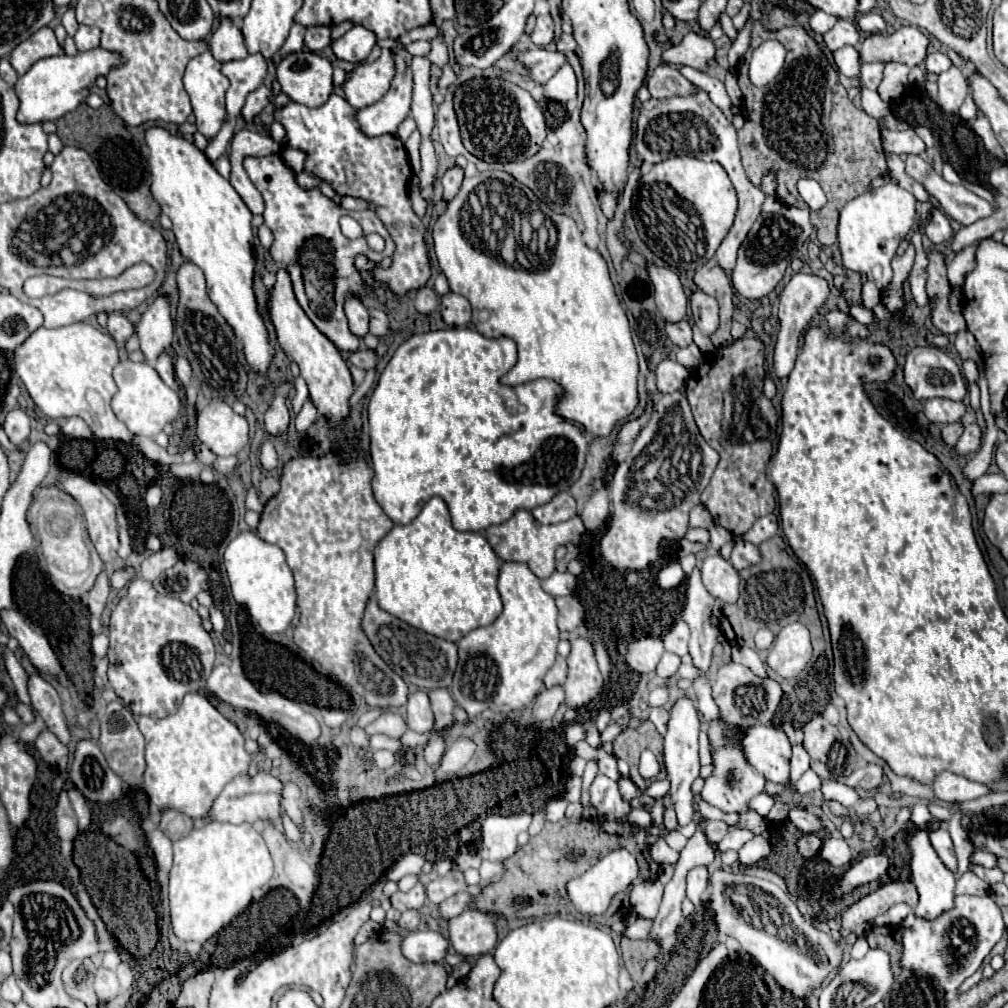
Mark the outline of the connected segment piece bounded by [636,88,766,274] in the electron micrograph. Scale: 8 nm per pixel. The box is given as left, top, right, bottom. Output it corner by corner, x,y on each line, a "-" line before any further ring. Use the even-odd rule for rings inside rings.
700,88
694,96
688,96
688,98
680,98
680,96
664,98
664,100
650,98
640,108
636,152
638,152
640,160
648,162
648,164
658,164
672,156
694,156
700,160
714,160
724,166
724,170
728,172
728,176
738,192
738,214
736,214
734,226
730,228
728,236
718,246
716,258
718,258
718,264
724,268
724,272
730,274
736,264
736,252
738,252
742,240
746,238
748,230
752,228
754,220
760,216
760,210
762,210
762,204
766,198
766,194
748,180
748,176
742,168
740,152
738,152
738,136
736,136
736,128
732,126
732,122
724,116
724,112
718,106
712,104
708,94

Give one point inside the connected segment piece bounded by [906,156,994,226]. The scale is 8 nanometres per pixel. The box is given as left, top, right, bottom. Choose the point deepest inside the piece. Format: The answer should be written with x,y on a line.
965,207

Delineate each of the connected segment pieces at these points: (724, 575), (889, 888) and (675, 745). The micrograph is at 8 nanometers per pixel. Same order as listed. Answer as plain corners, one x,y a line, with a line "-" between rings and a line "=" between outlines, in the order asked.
720,554
706,556
700,564
700,570
702,570
702,582
714,598
720,598
730,604
738,600
740,578
728,560
724,560
=
888,882
880,886
876,892
860,898
852,906
848,906
842,914
842,926
854,928
864,922
872,922
876,916
884,914
898,902
906,902
910,906
918,904
918,894
912,882
=
680,698
670,708
670,722
668,732
664,736
664,766
670,780
670,798
678,816
678,826
686,826
694,818
694,794
692,782
698,778
700,762
698,762
698,734
700,734
700,720
696,714
696,700

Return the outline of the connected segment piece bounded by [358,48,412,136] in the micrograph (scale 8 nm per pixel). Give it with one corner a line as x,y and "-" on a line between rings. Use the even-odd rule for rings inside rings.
392,50
396,62
396,76
392,80
390,92
386,96
358,112
358,122
364,134
380,136
380,134
396,134
398,124
410,114
410,100
412,100
412,70
410,60
412,54
408,50

